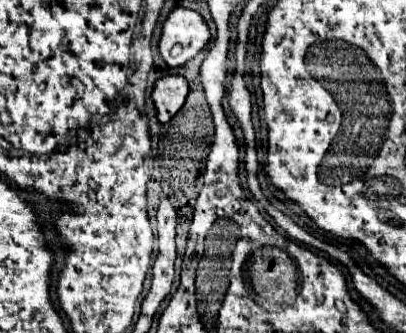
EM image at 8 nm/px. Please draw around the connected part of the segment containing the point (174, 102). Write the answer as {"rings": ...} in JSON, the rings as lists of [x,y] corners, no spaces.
{"rings":[[[182,75],[160,77],[152,93],[152,101],[158,111],[158,121],[160,123],[170,121],[184,105],[186,95],[188,95],[188,81]]]}

